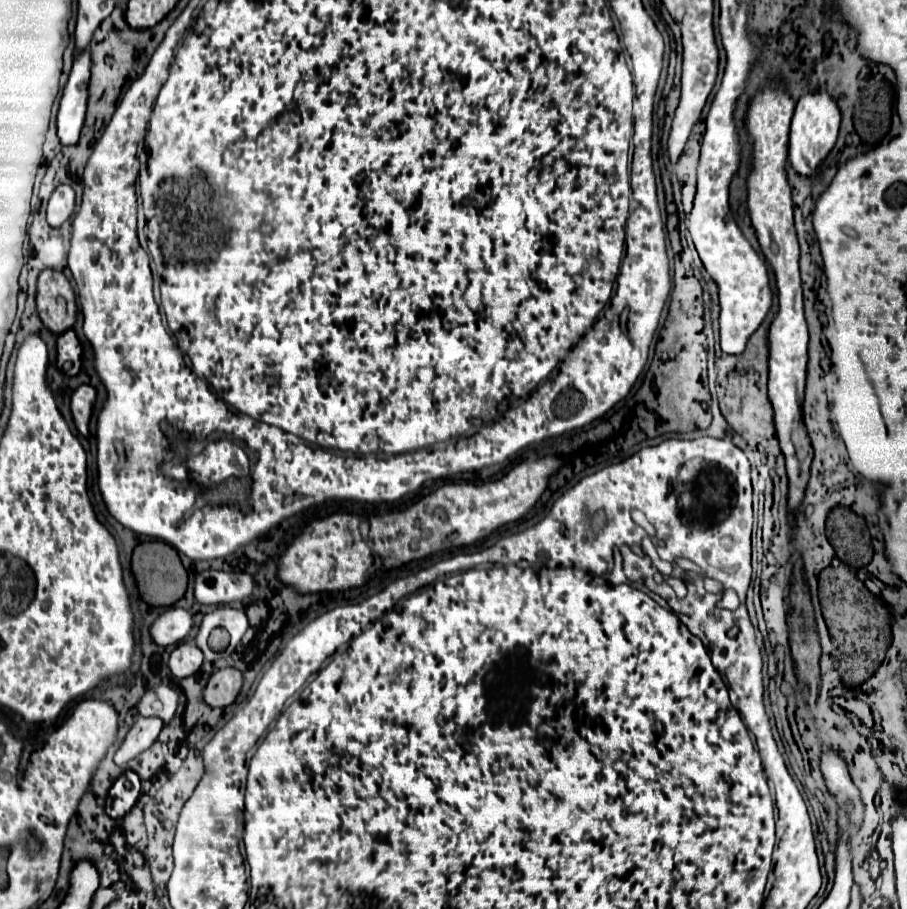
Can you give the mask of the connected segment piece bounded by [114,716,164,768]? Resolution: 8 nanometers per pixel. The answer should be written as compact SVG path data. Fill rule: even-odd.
M138 716L136 722L132 724L132 728L128 730L124 742L120 744L118 752L114 754L114 764L122 768L130 760L134 760L140 752L148 750L154 744L154 740L158 738L162 726L164 726L164 722L160 718Z

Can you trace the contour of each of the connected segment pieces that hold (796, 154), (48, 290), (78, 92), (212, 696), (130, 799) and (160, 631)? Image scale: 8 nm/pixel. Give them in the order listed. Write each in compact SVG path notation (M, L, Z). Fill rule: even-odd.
M826 92L806 94L798 100L792 118L792 130L788 136L788 162L802 178L806 176L812 178L818 174L820 164L834 148L834 142L838 138L838 128L840 128L840 110L834 98L830 98Z
M44 270L38 276L36 306L42 324L54 332L62 334L72 328L76 320L76 302L68 278L56 270Z
M90 48L74 54L74 66L70 78L62 90L58 108L58 138L62 144L76 144L88 100L88 80L90 80Z
M222 668L210 674L204 686L204 702L212 708L226 708L230 706L242 686L242 674L236 668Z
M126 770L108 792L106 814L114 820L120 820L124 814L130 812L138 796L140 796L140 778L136 772Z
M168 608L150 626L150 636L158 646L170 646L184 640L192 628L192 614L184 608Z

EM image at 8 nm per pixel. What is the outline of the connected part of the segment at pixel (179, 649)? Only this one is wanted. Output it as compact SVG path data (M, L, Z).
M184 642L184 644L178 644L174 648L174 652L170 654L170 670L176 678L186 678L200 670L202 660L204 660L204 656L202 656L200 648Z

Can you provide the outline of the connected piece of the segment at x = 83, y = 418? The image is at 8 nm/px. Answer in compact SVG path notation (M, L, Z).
M88 384L78 386L70 400L70 412L74 418L74 424L82 436L88 436L88 420L92 416L92 408L96 402L96 390Z

